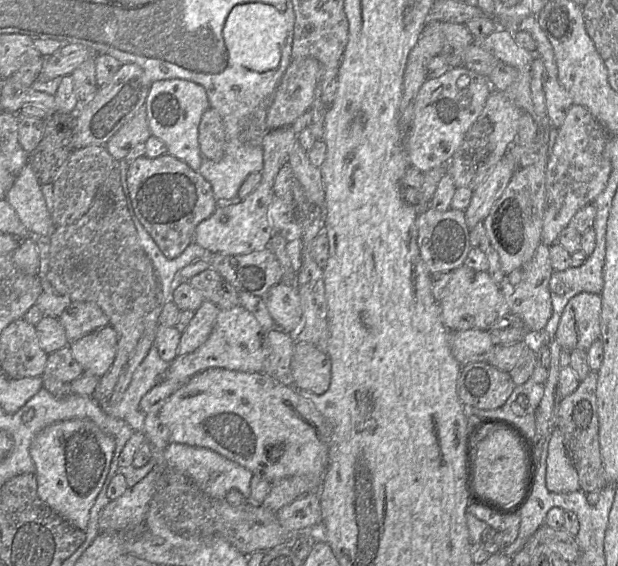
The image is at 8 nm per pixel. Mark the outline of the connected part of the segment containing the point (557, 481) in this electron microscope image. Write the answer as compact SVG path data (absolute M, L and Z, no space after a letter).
M558 428L553 430L549 438L546 487L557 494L580 490L578 473L567 454L563 434Z

